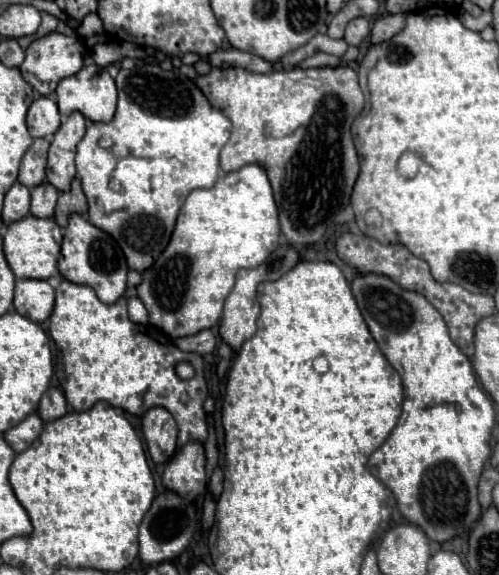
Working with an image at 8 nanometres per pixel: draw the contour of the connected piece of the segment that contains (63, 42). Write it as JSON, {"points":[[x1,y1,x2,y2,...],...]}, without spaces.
{"points":[[52,31,40,39,34,39,30,43,30,47,26,49,26,59,20,65,22,77,40,93,40,95,52,95,58,81,64,77,70,77,74,73,78,73,84,65,84,53,86,47,82,43,80,37,70,37,58,31]]}

